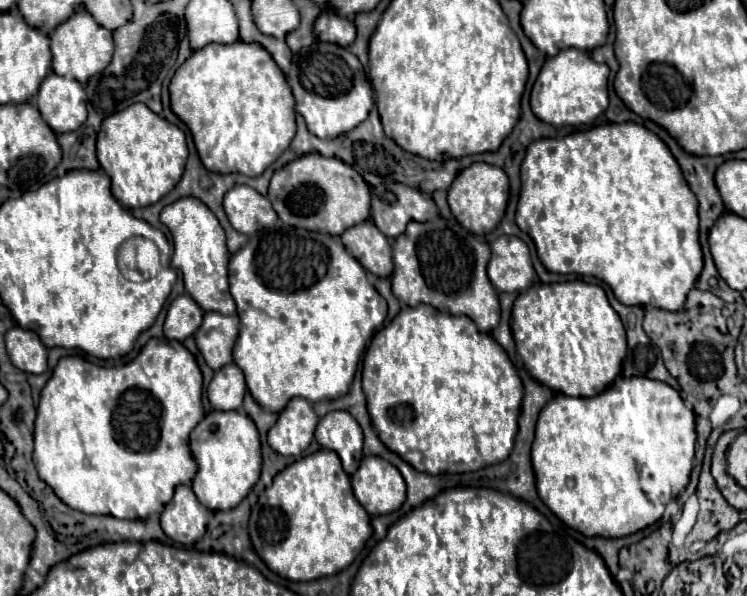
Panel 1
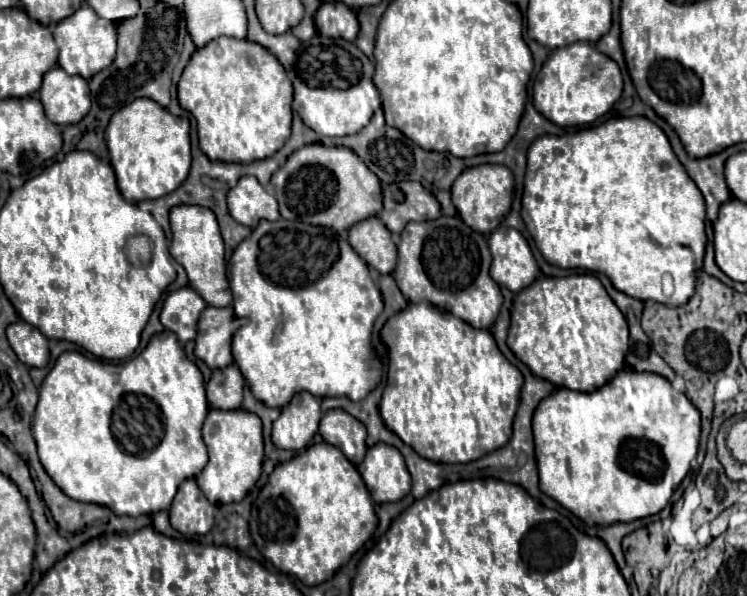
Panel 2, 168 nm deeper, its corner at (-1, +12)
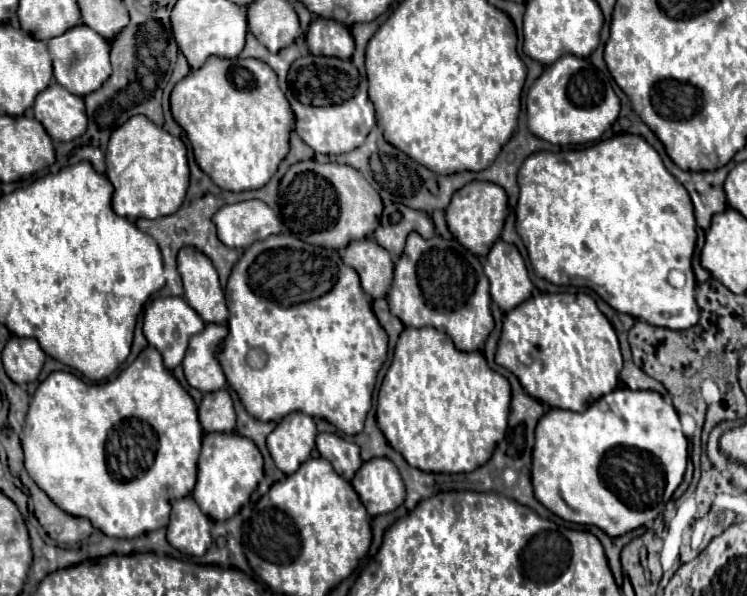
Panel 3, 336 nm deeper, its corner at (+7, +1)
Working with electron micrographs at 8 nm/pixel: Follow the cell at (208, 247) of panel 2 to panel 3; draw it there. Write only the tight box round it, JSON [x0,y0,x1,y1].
[178,247,228,323]

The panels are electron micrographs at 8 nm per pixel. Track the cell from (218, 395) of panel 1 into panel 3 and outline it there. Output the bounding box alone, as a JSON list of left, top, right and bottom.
[198,389,236,433]

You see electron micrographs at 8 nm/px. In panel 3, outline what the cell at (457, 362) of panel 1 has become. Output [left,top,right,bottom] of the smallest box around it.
[376,327,510,473]

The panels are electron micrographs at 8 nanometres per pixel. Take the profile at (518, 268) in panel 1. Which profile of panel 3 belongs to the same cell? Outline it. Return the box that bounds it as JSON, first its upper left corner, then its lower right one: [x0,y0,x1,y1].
[484,239,532,311]

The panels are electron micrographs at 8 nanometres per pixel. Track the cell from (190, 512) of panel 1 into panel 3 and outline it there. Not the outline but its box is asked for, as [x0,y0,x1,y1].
[166,495,212,555]

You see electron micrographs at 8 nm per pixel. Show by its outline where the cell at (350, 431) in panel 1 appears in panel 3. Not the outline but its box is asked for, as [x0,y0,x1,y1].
[316,433,362,481]

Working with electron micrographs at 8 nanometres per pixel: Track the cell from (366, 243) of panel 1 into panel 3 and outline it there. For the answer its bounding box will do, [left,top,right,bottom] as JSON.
[342,239,392,297]

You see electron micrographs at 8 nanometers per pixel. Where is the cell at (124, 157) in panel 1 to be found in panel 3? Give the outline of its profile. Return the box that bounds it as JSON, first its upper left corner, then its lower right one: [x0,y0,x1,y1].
[106,115,188,219]

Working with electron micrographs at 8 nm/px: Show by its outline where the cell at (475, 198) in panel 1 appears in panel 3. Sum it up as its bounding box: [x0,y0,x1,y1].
[446,181,508,255]

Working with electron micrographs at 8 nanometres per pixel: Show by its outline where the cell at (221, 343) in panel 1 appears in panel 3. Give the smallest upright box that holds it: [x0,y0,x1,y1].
[182,323,228,393]

